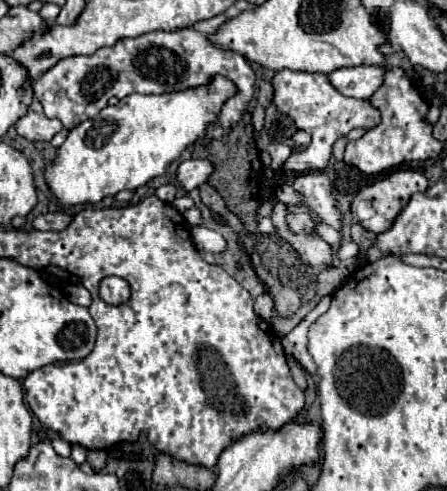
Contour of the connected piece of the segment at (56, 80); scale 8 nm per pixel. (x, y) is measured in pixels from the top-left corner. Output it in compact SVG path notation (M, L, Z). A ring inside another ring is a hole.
M191 28L175 32L159 30L137 38L121 38L115 42L115 46L99 48L91 56L63 58L33 82L33 92L35 98L43 104L49 118L57 118L67 130L73 130L77 124L95 118L107 106L107 100L111 96L125 98L133 92L161 94L185 90L207 84L215 74L221 74L237 84L239 92L225 102L217 122L219 126L233 126L241 120L247 104L253 98L255 72L247 58L231 50L215 48L207 40L207 34L199 34Z

